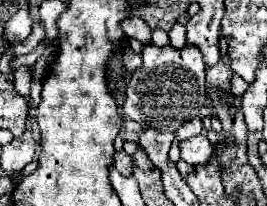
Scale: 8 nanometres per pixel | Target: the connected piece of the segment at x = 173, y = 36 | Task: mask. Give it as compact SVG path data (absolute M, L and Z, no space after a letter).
M175 23L169 31L169 39L171 39L173 47L183 47L185 45L185 25Z

